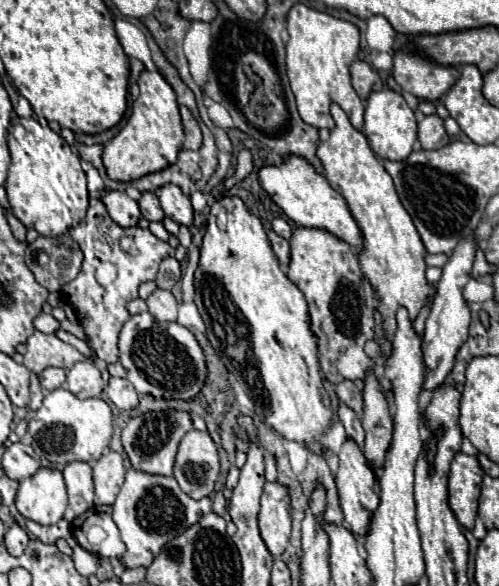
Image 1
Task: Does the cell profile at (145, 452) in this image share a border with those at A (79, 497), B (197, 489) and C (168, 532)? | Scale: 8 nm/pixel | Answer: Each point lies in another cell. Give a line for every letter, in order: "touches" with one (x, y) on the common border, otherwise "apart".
A: apart
B: touches (177, 449)
C: touches (150, 472)

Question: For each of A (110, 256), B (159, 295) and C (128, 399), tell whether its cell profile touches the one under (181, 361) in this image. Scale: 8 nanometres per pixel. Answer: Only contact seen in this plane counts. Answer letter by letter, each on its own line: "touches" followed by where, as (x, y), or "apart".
A: touches (118, 337)
B: touches (155, 318)
C: touches (132, 385)

